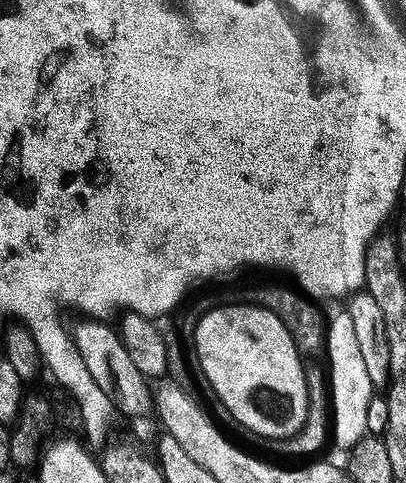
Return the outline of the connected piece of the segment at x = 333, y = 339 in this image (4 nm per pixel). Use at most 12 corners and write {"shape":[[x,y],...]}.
{"shape":[[347,313],[331,316],[326,356],[334,443],[368,434],[374,388]]}

